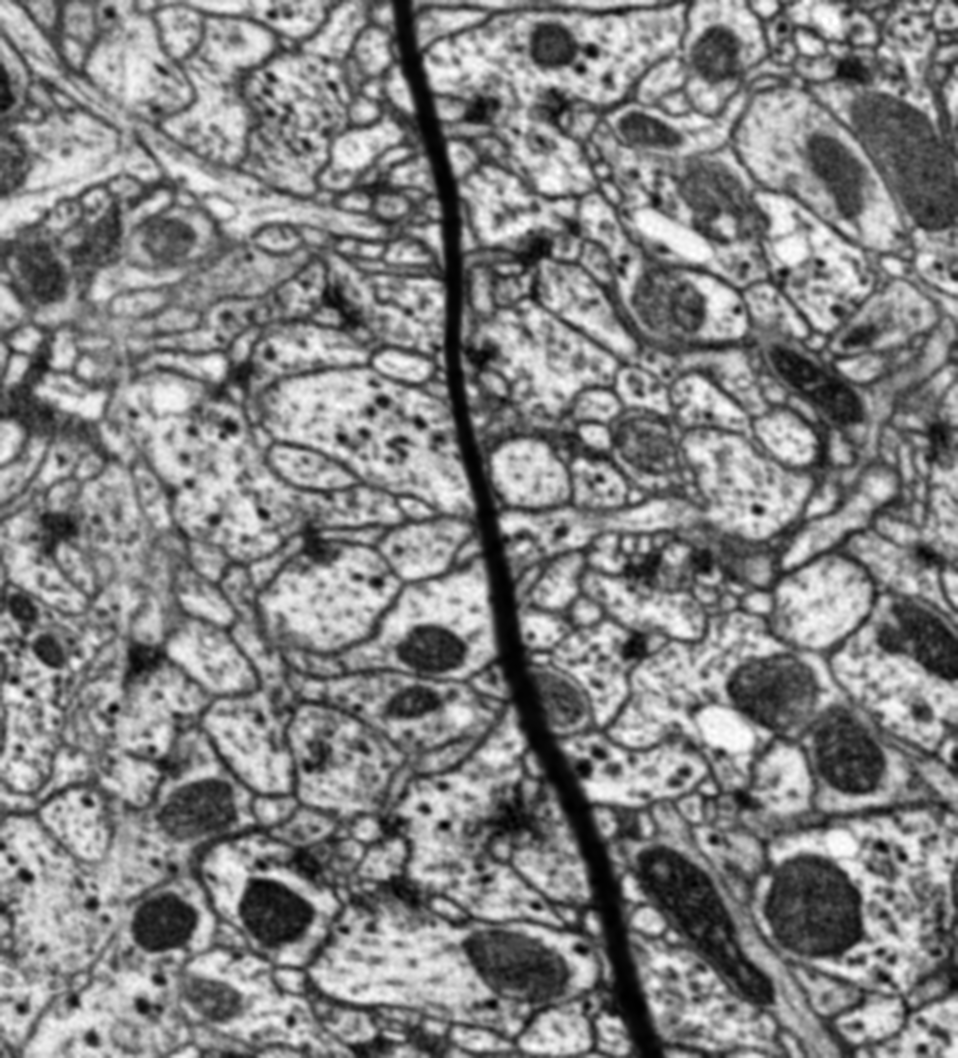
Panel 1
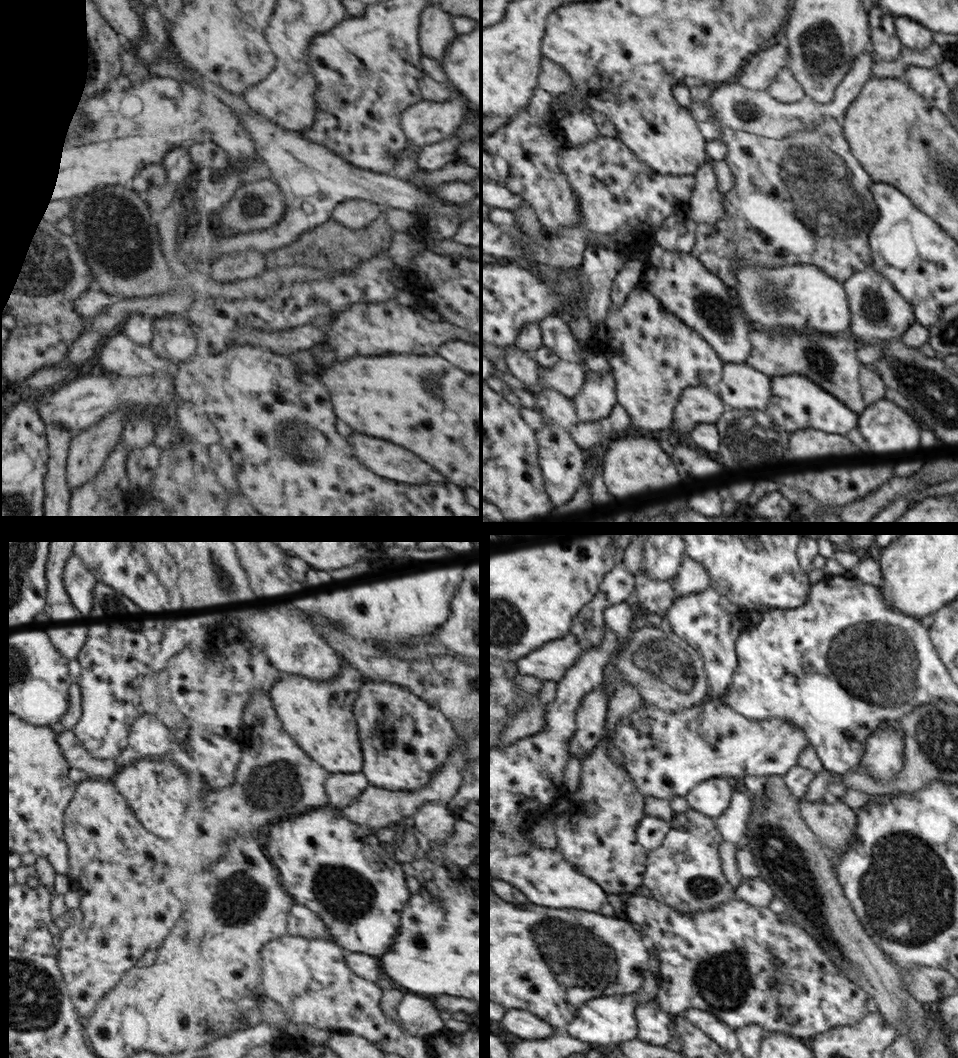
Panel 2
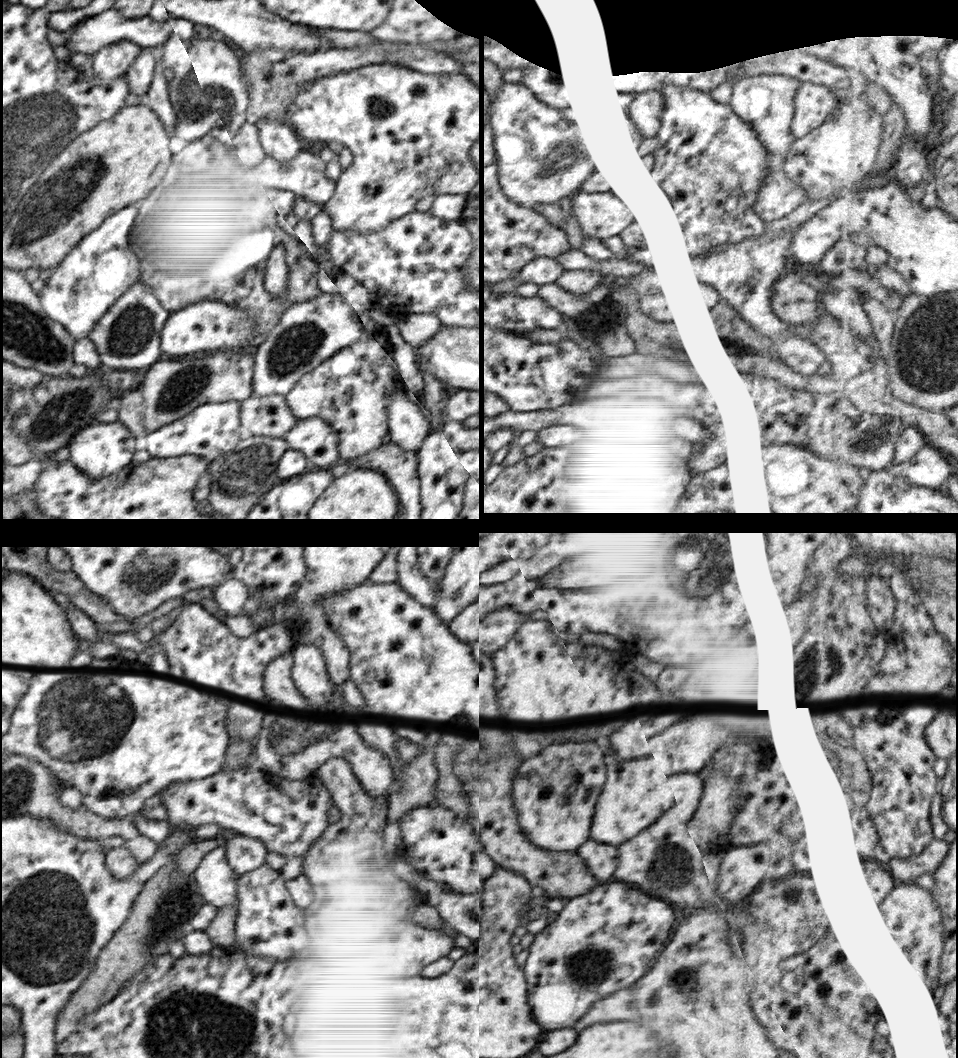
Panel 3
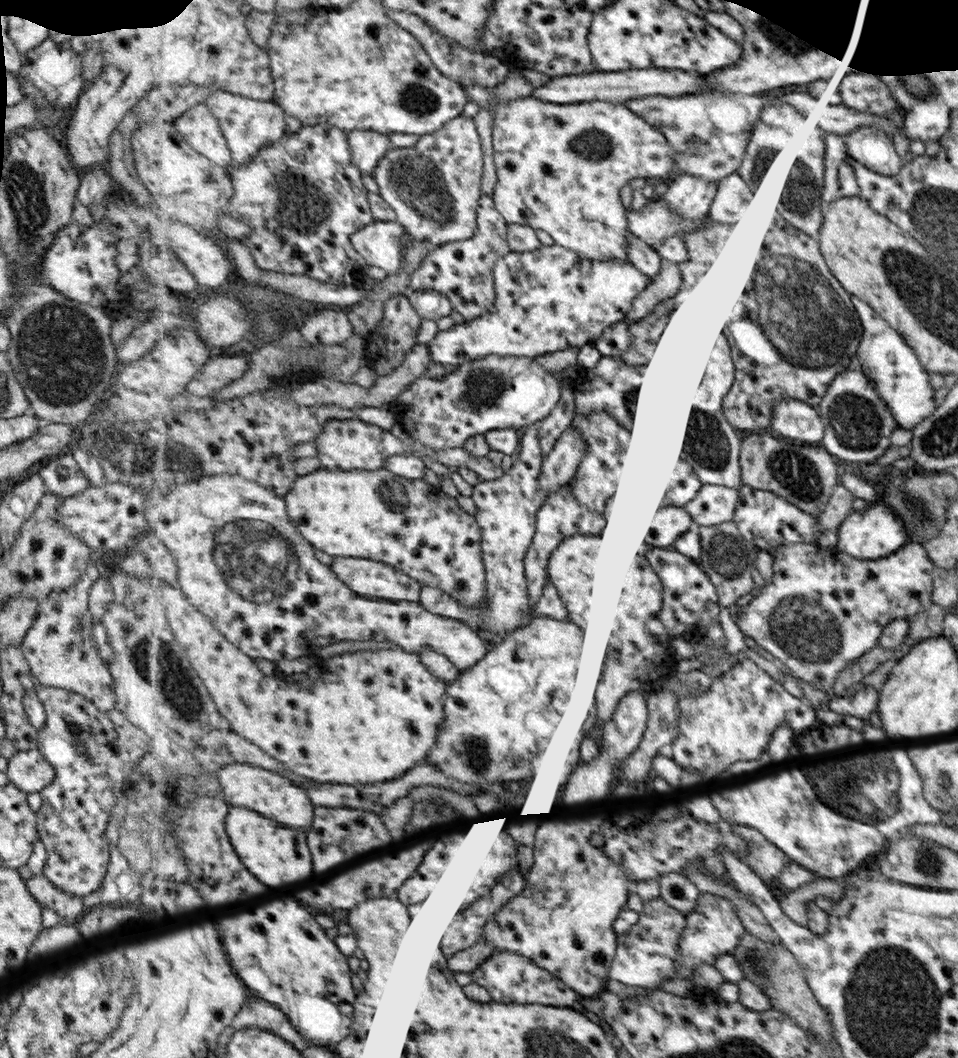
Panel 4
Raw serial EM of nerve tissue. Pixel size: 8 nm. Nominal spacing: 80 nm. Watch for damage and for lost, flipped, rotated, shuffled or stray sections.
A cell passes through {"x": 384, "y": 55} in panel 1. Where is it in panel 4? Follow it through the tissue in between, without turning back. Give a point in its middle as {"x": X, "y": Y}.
{"x": 367, "y": 148}

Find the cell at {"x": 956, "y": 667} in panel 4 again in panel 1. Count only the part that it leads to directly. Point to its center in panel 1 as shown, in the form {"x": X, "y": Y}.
{"x": 828, "y": 599}

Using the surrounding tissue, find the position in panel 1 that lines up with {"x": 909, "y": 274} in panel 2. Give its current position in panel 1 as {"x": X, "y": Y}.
{"x": 806, "y": 279}

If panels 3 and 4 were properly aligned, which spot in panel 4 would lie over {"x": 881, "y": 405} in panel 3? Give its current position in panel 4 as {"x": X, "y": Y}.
{"x": 120, "y": 420}

